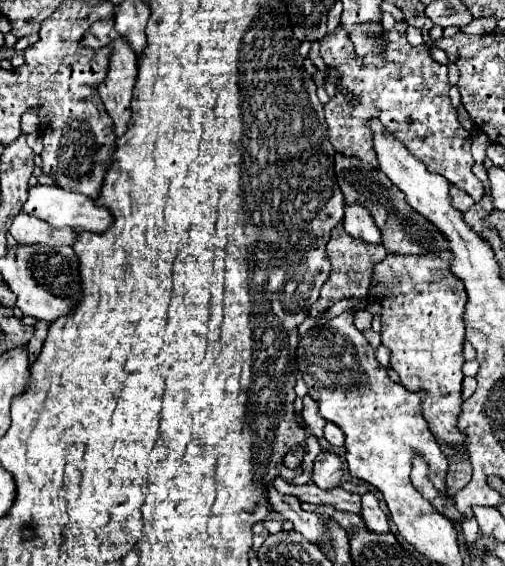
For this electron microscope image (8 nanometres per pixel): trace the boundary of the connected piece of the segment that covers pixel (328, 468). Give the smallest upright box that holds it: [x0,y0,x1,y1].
[312,451,342,489]

